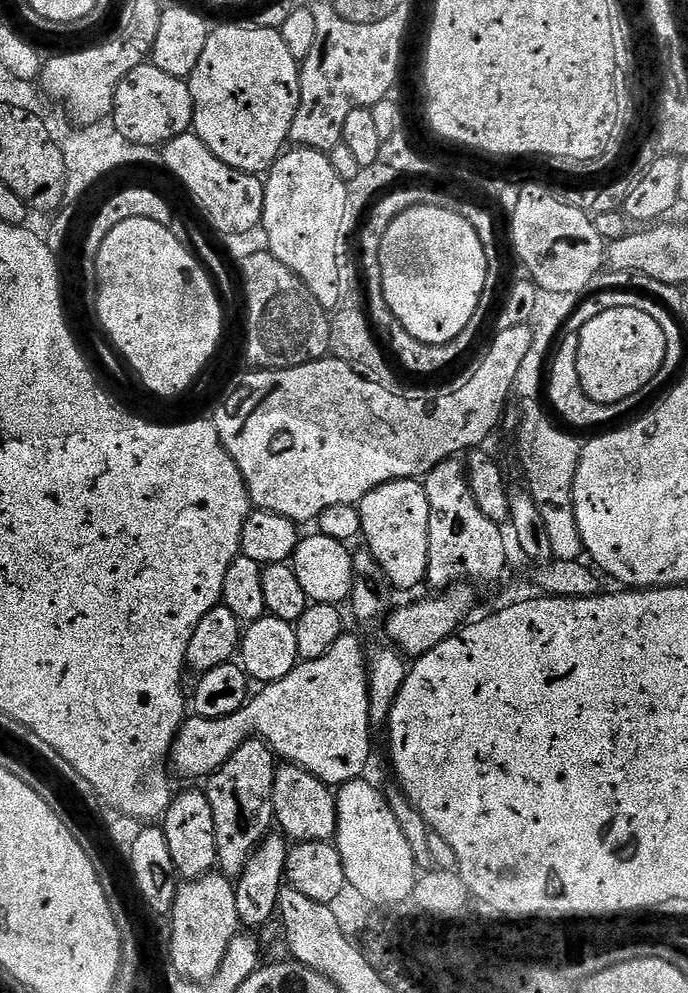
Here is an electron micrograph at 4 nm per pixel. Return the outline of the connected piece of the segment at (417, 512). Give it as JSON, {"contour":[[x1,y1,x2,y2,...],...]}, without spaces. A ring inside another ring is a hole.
{"contour":[[419,479,395,480,370,490,358,505,362,518,362,540,368,543,367,551,376,562,377,569,396,588,416,588,428,579,428,555,430,554,430,501]]}

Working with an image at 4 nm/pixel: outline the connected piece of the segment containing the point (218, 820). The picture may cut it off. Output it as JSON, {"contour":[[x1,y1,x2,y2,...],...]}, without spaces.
{"contour":[[250,738,225,764,206,780,210,810,214,810,216,863,221,876,239,878,246,862,268,839,274,828,276,811,272,795,274,778,268,772,268,756,272,749,259,738]]}

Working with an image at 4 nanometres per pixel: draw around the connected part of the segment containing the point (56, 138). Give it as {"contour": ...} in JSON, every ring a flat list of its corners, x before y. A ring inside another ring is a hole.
{"contour":[[54,114,45,121,50,140,63,152,63,161,66,163,67,188,64,195,64,204,71,206,79,202,80,192,84,188,99,183,104,171,112,168,124,167,127,161,139,161,140,147,123,138,116,127,111,124,105,126,69,126,60,114]]}

